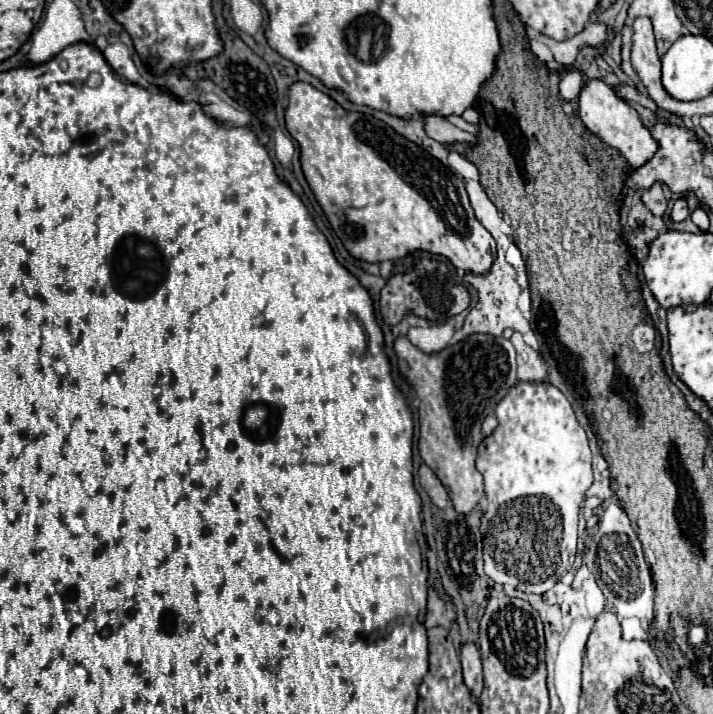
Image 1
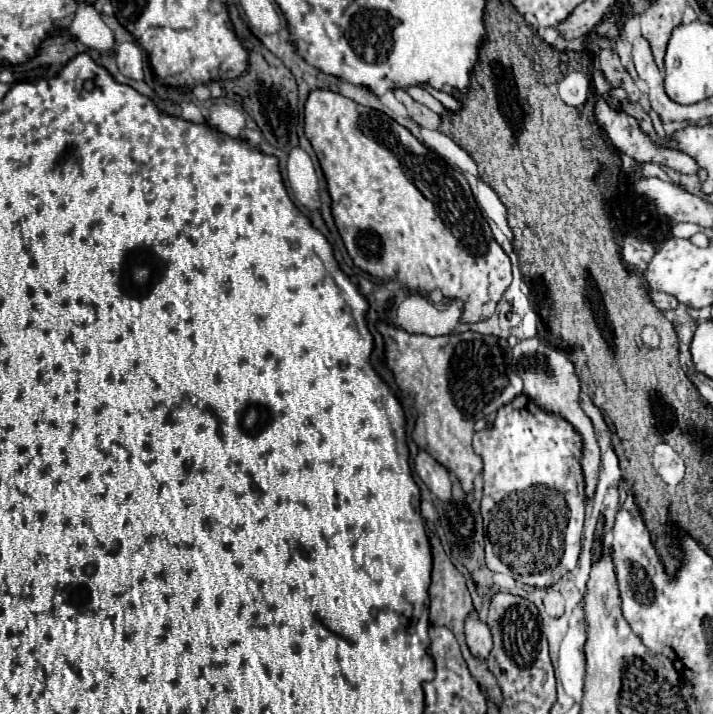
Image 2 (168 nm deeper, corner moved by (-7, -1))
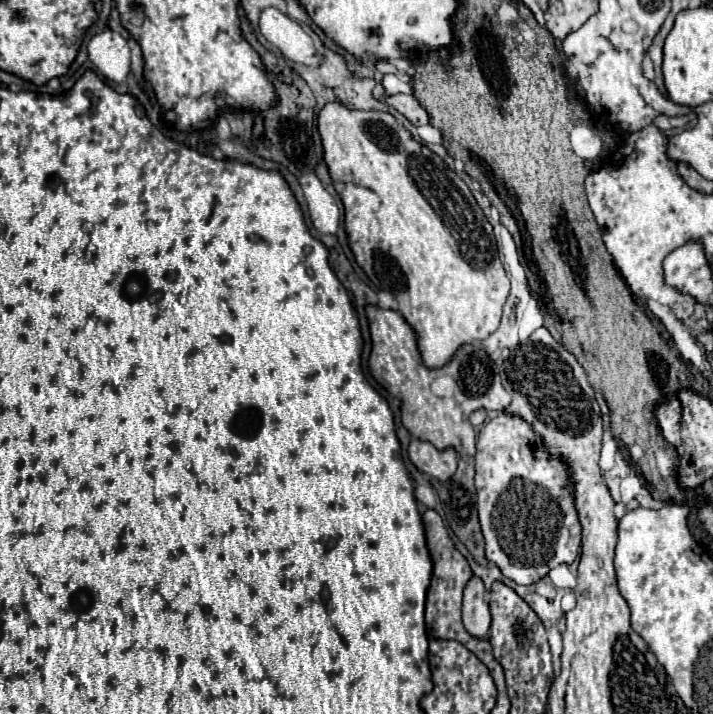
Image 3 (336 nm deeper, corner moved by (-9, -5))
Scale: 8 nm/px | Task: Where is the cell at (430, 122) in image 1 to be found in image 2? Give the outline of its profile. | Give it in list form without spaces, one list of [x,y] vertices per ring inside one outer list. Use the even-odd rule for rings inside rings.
[[[396,89],[394,91],[396,99],[404,103],[404,107],[408,109],[408,115],[420,125],[420,127],[426,127],[426,129],[440,129],[440,115],[436,115],[434,111],[430,111],[428,107],[416,103],[404,89]]]

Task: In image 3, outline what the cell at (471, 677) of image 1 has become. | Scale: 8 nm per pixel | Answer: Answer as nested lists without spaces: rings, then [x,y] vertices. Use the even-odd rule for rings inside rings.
[[[470,577],[464,587],[464,603],[462,603],[462,621],[470,635],[486,639],[490,631],[490,611],[484,601],[484,583],[480,577]]]

